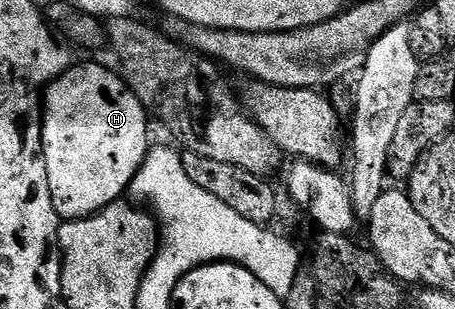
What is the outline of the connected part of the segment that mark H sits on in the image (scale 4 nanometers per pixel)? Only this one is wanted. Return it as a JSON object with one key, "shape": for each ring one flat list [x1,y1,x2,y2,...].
{"shape":[[85,63,82,67,74,65,43,92,41,145,47,165,47,181,51,185,51,201,58,220,85,219,118,202,124,196,121,194,132,188,135,173,139,173,151,150,150,116,124,78,116,70,113,71,97,63]]}

